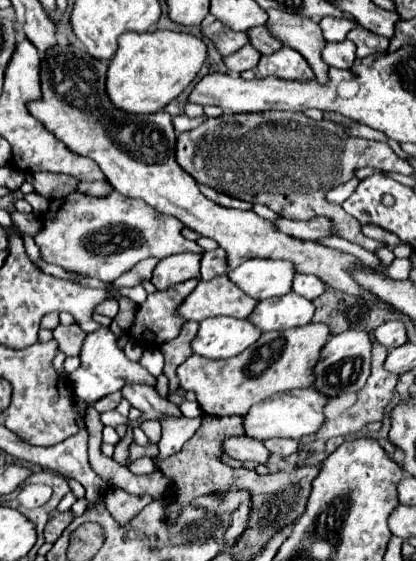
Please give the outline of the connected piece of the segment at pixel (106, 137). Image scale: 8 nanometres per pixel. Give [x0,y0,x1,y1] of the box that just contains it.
[28,45,396,311]

